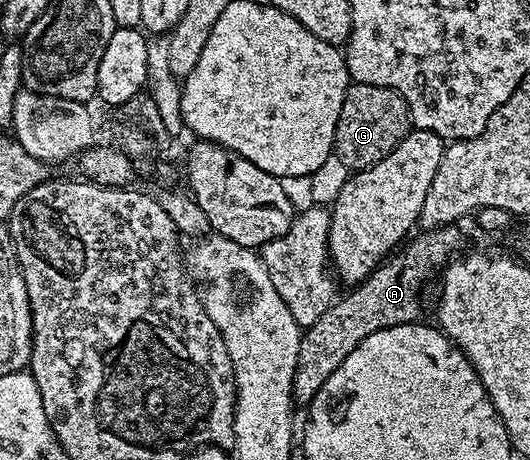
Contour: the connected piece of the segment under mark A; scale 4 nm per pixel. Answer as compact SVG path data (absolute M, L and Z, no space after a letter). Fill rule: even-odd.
M456 224L440 225L438 229L418 232L412 240L402 244L388 260L378 265L372 275L360 281L358 285L352 286L346 297L338 296L333 305L327 307L323 315L319 315L317 322L302 332L299 363L293 376L293 399L298 406L308 407L313 402L313 396L319 391L319 387L323 387L323 383L327 383L327 379L331 379L335 367L339 367L339 363L343 363L343 359L347 359L347 355L351 355L351 351L355 351L355 347L359 347L363 339L367 339L367 335L375 335L375 331L383 331L387 327L412 325L420 318L417 316L421 313L421 288L424 287L425 281L431 280L433 276L434 280L439 271L444 270L458 252L456 249L461 245L461 233L457 228Z

